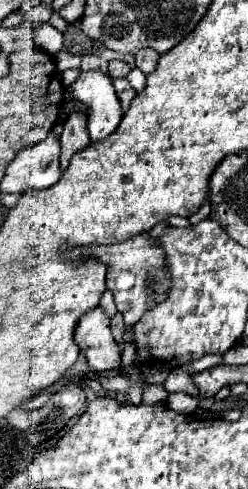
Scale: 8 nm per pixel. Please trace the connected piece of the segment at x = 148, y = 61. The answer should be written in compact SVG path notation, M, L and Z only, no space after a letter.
M142 48L140 52L136 52L136 66L138 66L144 74L150 74L150 72L154 72L154 68L156 68L156 64L158 64L158 58L160 58L160 54L158 54L156 50L152 50L152 48Z

